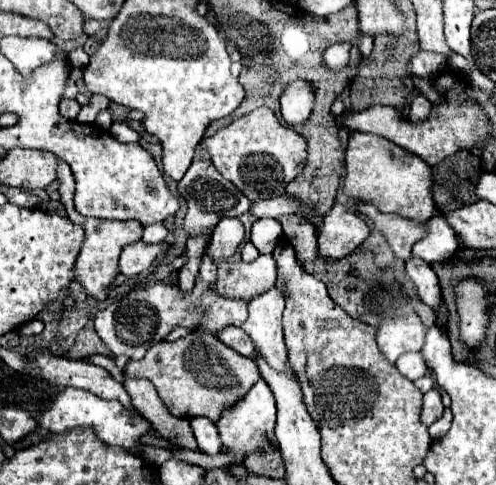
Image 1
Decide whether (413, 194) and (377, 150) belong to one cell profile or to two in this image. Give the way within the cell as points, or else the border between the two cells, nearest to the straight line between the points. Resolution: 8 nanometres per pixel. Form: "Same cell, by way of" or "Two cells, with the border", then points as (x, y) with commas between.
Same cell, by way of (413, 190), (408, 180)

